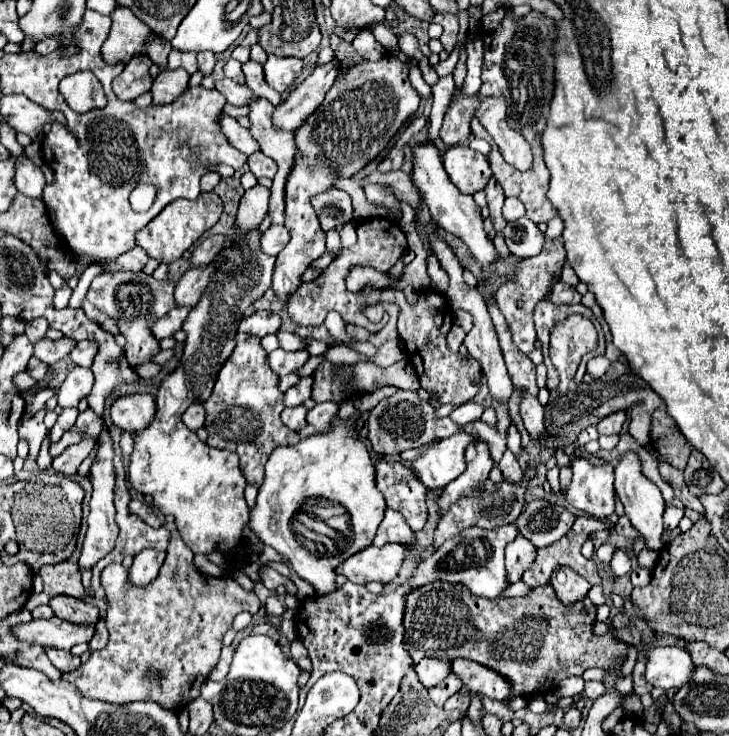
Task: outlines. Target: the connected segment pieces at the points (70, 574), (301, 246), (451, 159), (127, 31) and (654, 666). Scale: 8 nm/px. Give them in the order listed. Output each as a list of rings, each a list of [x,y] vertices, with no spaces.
[[[74,561],[44,565],[38,573],[42,573],[44,591],[40,595],[30,597],[26,603],[26,609],[32,611],[38,605],[46,605],[56,595],[70,595],[76,599],[86,599],[86,593],[80,581],[80,569]]]
[[[386,53],[378,63],[364,61],[338,75],[324,103],[310,119],[296,129],[296,163],[286,183],[286,223],[290,243],[278,253],[272,289],[280,299],[288,299],[300,287],[302,273],[326,251],[326,235],[312,211],[310,197],[332,187],[336,177],[352,177],[366,167],[388,145],[400,125],[416,113],[420,97],[408,81],[408,65]]]
[[[468,145],[450,147],[444,153],[444,169],[450,175],[450,181],[464,193],[482,191],[490,177],[490,163],[482,153],[468,149]]]
[[[116,7],[110,13],[112,27],[102,45],[102,59],[106,63],[128,63],[134,55],[146,55],[146,45],[156,37],[148,31],[128,7]]]
[[[678,645],[650,647],[646,655],[646,681],[652,687],[660,687],[664,691],[672,687],[682,687],[688,683],[694,673],[694,663],[686,649]]]

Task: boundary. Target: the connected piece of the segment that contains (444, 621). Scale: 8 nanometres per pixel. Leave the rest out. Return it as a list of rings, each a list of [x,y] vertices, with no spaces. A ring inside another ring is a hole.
[[[432,583],[414,589],[406,597],[404,645],[414,663],[424,657],[434,659],[470,659],[492,667],[510,681],[512,697],[546,695],[560,687],[560,681],[582,675],[590,667],[608,667],[616,655],[626,655],[624,641],[614,633],[606,639],[594,635],[596,605],[584,599],[566,607],[554,593],[552,585],[536,587],[526,597],[482,599],[472,595],[464,585]]]

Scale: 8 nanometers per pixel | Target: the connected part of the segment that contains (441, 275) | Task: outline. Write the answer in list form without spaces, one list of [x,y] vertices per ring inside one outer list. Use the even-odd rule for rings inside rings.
[[[430,251],[430,257],[427,258],[427,272],[431,278],[431,286],[437,287],[439,293],[444,293],[449,286],[449,276],[438,263],[438,259],[434,257],[434,253]]]

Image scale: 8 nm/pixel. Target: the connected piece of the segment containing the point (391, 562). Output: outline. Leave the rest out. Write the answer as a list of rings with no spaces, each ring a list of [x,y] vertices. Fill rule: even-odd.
[[[388,543],[384,547],[370,545],[340,563],[340,567],[336,567],[336,573],[358,585],[366,585],[370,581],[390,583],[398,575],[406,553],[408,549],[400,543]]]

